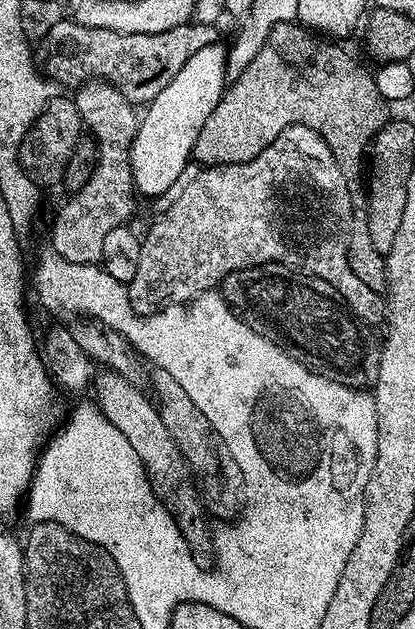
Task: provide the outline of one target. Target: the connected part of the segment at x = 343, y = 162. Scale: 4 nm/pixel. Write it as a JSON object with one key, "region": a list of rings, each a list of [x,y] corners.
{"region":[[[294,21],[272,27],[260,51],[250,60],[248,67],[244,67],[241,75],[233,78],[214,113],[208,115],[196,139],[193,160],[202,161],[198,163],[206,167],[250,161],[260,155],[262,149],[267,149],[288,127],[303,125],[322,136],[343,171],[356,168],[362,156],[365,153],[367,156],[374,135],[386,126],[388,103],[380,95],[380,87],[376,87],[373,72],[358,65],[357,59],[338,45],[341,44]]]}

